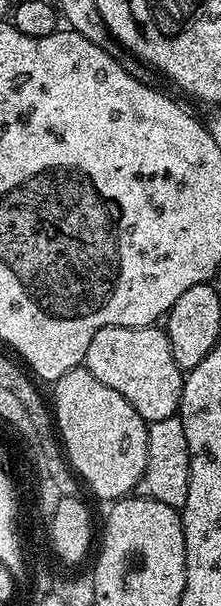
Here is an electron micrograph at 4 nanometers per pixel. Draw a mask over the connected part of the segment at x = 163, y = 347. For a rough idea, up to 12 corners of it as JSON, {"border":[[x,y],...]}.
{"border":[[161,326],[100,329],[84,366],[147,424],[179,414]]}

